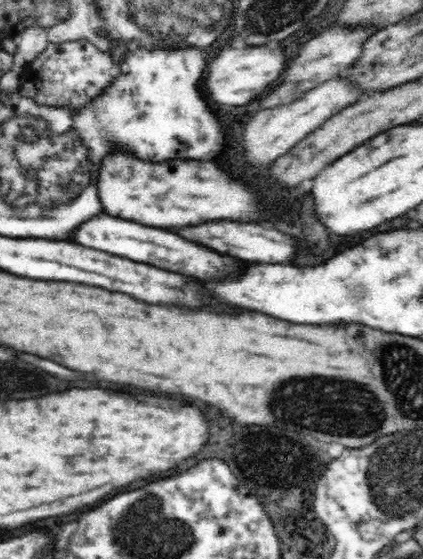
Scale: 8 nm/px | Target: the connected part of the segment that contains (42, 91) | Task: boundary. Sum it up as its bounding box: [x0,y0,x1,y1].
[19,39,121,112]

